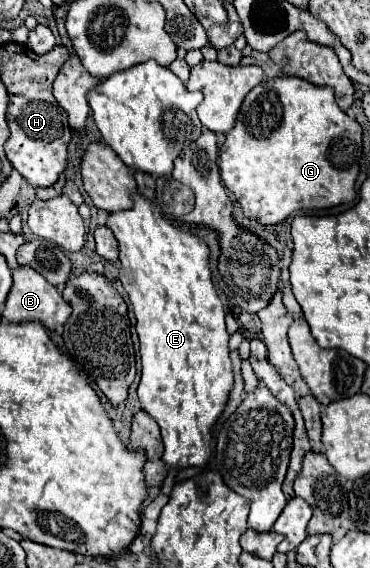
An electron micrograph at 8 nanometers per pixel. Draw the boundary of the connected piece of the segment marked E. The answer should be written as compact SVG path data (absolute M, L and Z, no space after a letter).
M134 196L134 208L126 210L126 212L118 212L118 214L110 214L106 226L114 232L118 244L120 244L120 280L130 296L130 302L134 304L134 314L136 314L136 332L138 332L138 338L140 338L140 360L142 360L142 378L140 378L140 386L138 386L138 398L140 398L140 404L142 404L142 410L148 412L160 426L162 430L162 442L164 442L164 454L162 454L162 460L166 466L174 468L174 470L182 470L182 468L192 468L192 466L198 466L198 468L204 468L212 456L212 428L214 424L218 422L220 414L224 412L226 404L228 404L228 396L234 388L234 372L232 372L232 360L230 360L230 348L228 348L228 332L226 332L226 312L224 312L224 306L214 290L214 284L212 284L212 272L210 272L210 266L208 266L208 258L210 258L210 250L208 246L196 238L194 234L188 234L188 232L182 232L178 228L174 228L168 220L162 218L162 214L158 212L156 204L152 200L146 200L144 196Z

